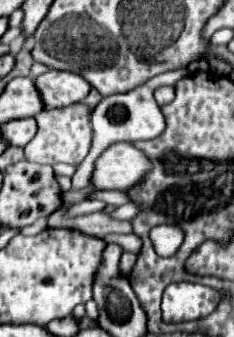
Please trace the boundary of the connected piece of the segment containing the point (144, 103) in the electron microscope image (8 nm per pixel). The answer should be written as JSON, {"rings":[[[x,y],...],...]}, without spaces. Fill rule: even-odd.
{"rings":[[[186,68],[165,72],[153,77],[153,80],[147,81],[147,84],[125,92],[125,94],[115,94],[109,98],[103,98],[93,114],[91,114],[91,124],[93,124],[93,146],[87,154],[87,158],[81,162],[81,166],[77,168],[75,176],[73,176],[73,190],[85,188],[91,184],[91,176],[93,176],[93,166],[95,160],[99,158],[99,154],[103,154],[109,146],[117,144],[117,142],[137,142],[137,140],[151,140],[157,138],[163,130],[165,130],[165,118],[161,114],[159,104],[153,98],[153,90],[162,86],[174,86],[177,81],[188,74]]]}

